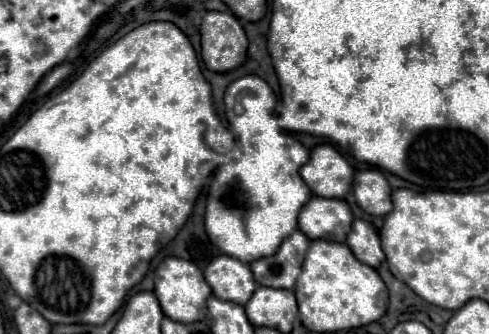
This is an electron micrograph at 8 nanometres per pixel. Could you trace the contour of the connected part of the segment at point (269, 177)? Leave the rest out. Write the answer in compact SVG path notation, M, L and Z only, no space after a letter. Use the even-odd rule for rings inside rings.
M254 74L242 76L234 80L224 94L224 106L226 106L226 118L232 126L236 138L238 138L238 154L232 164L226 168L216 168L210 188L208 188L208 200L206 200L206 214L204 214L204 228L210 238L210 242L228 256L234 256L246 264L266 258L270 254L276 254L278 246L284 238L288 238L296 230L296 218L298 210L310 200L310 188L300 178L300 166L308 162L308 150L288 132L276 130L276 122L272 116L272 110L276 106L276 96L272 88Z

